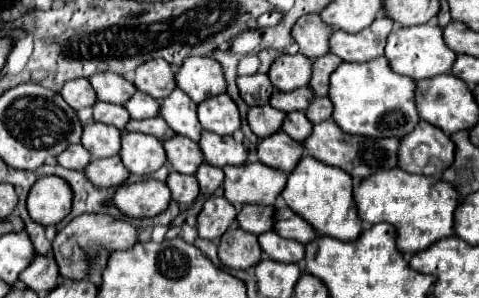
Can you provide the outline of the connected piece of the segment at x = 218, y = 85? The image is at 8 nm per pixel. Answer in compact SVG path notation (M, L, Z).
M187 57L175 73L175 79L177 87L183 89L195 103L227 91L223 67L211 57Z

